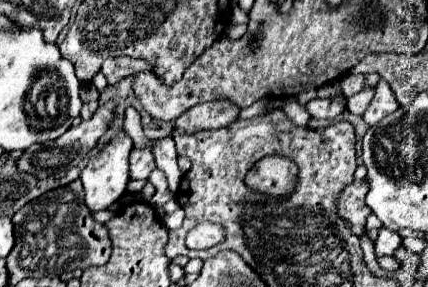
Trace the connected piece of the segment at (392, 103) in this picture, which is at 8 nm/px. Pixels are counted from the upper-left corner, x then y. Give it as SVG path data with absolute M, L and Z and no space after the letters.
M381 79L379 85L375 87L375 95L373 95L369 107L367 107L365 113L363 113L363 119L365 119L367 125L375 125L375 123L379 123L385 115L393 113L397 107L399 107L399 103L397 103L397 99L395 99L389 83Z

